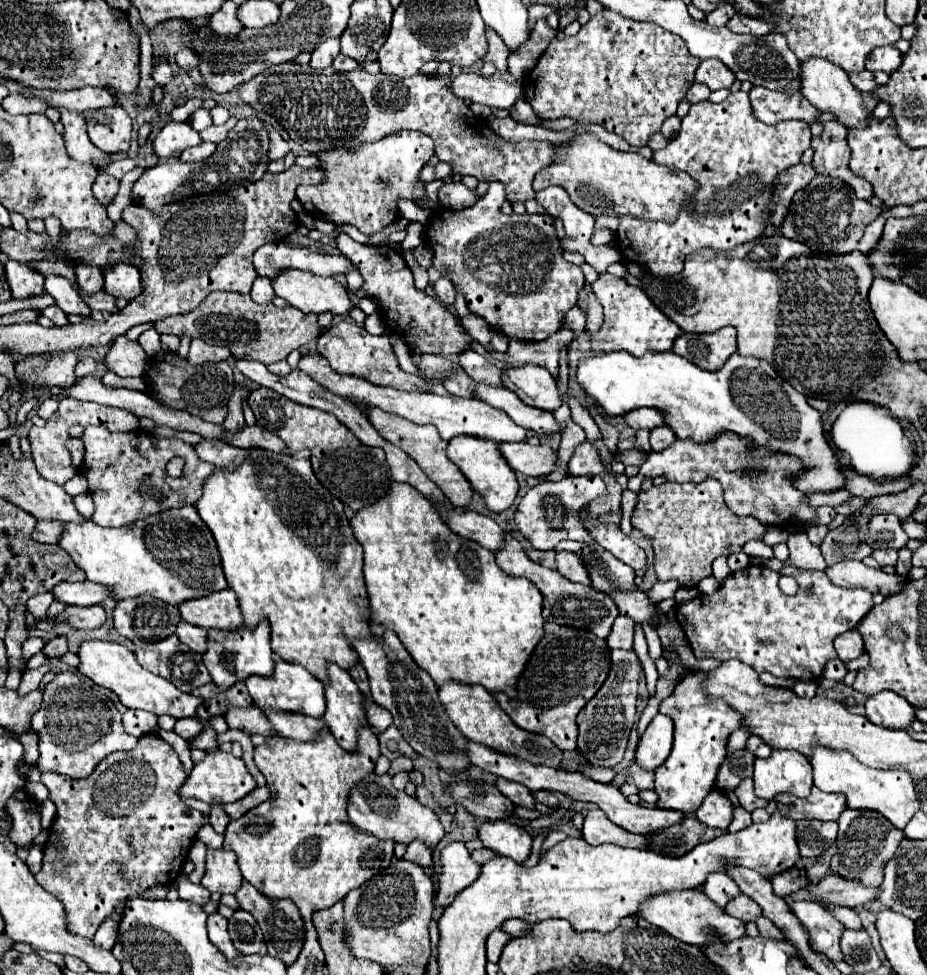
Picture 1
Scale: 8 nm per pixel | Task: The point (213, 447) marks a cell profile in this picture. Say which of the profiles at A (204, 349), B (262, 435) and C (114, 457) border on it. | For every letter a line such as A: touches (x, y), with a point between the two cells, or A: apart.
A: apart
B: touches (236, 445)
C: touches (204, 459)

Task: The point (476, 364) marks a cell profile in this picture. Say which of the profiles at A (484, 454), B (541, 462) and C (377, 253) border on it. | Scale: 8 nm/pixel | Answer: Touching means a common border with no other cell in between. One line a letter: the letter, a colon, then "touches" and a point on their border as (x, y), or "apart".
A: apart
B: apart
C: touches (459, 354)

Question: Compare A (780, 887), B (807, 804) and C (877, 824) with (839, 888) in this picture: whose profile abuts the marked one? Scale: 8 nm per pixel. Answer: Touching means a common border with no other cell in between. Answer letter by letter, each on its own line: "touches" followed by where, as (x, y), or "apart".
A: touches (795, 892)
B: apart
C: touches (853, 880)

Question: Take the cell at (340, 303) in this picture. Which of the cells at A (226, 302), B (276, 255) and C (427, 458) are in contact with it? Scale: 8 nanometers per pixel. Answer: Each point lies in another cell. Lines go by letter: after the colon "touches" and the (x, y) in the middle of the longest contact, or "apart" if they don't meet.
A: touches (302, 311)
B: touches (302, 270)
C: apart

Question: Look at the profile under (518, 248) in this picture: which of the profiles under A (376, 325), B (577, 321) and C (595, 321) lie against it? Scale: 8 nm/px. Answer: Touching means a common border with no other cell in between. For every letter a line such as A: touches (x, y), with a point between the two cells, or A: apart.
A: apart
B: touches (565, 315)
C: touches (578, 293)

